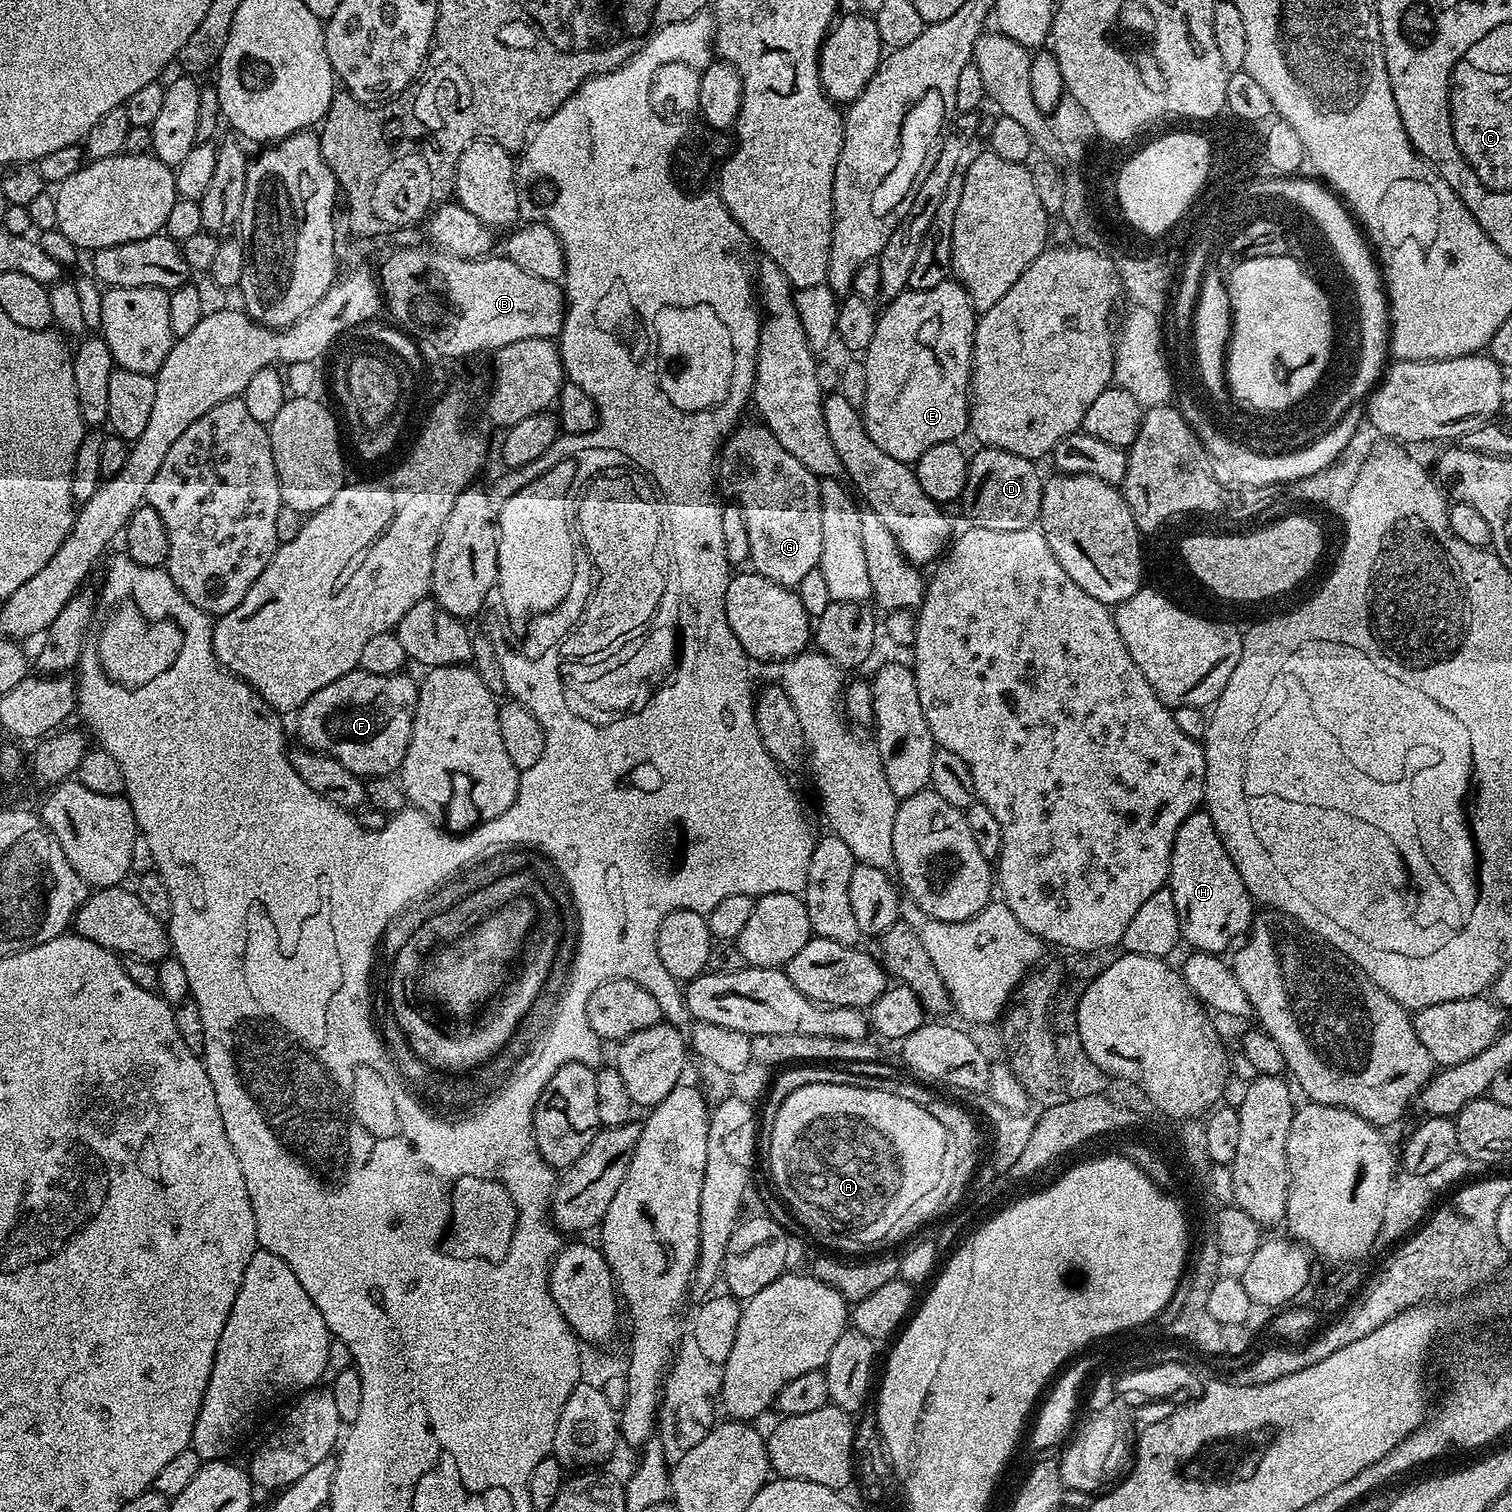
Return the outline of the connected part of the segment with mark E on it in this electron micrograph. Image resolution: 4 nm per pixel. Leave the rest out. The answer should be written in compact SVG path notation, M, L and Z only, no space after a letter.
M952 278L942 281L938 286L930 286L930 290L918 290L917 288L905 290L894 299L887 301L883 307L885 307L884 312L882 308L876 318L874 342L870 342L868 351L863 353L862 356L866 368L866 398L862 415L866 426L866 434L870 434L874 446L878 446L878 450L886 450L886 454L890 454L890 458L911 465L922 454L926 454L926 450L930 450L930 446L938 446L947 440L959 441L961 439L959 436L963 432L967 433L969 431L968 405L972 387L972 343L976 333L978 313L976 307L972 304L972 299L968 296L968 292Z

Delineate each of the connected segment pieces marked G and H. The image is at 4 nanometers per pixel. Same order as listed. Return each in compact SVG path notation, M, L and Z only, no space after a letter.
M741 423L723 441L718 452L718 488L735 502L746 518L746 535L750 538L750 564L761 576L782 586L795 589L808 575L817 571L822 554L822 506L820 505L820 480L794 454L782 450L776 435L763 423Z
M1206 810L1191 812L1178 826L1167 887L1174 894L1183 943L1197 952L1227 953L1252 927L1254 901Z

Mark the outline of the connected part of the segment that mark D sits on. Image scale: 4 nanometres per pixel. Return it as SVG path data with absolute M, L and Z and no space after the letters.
M987 446L971 453L962 497L963 519L982 530L1026 530L1039 521L1044 480L1033 461Z

